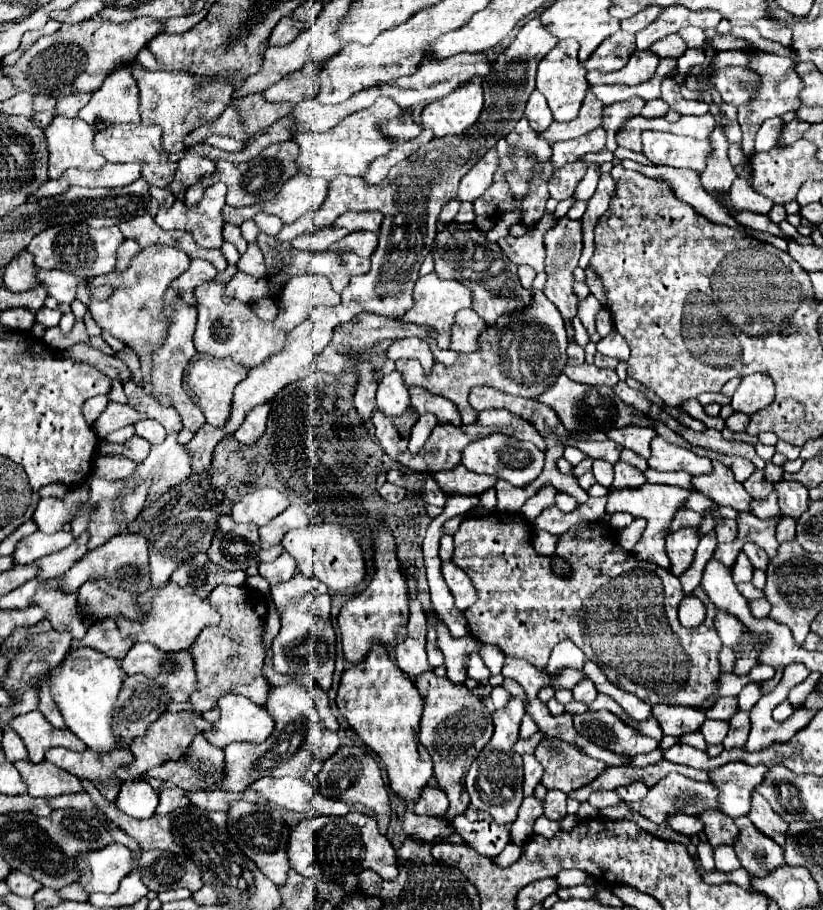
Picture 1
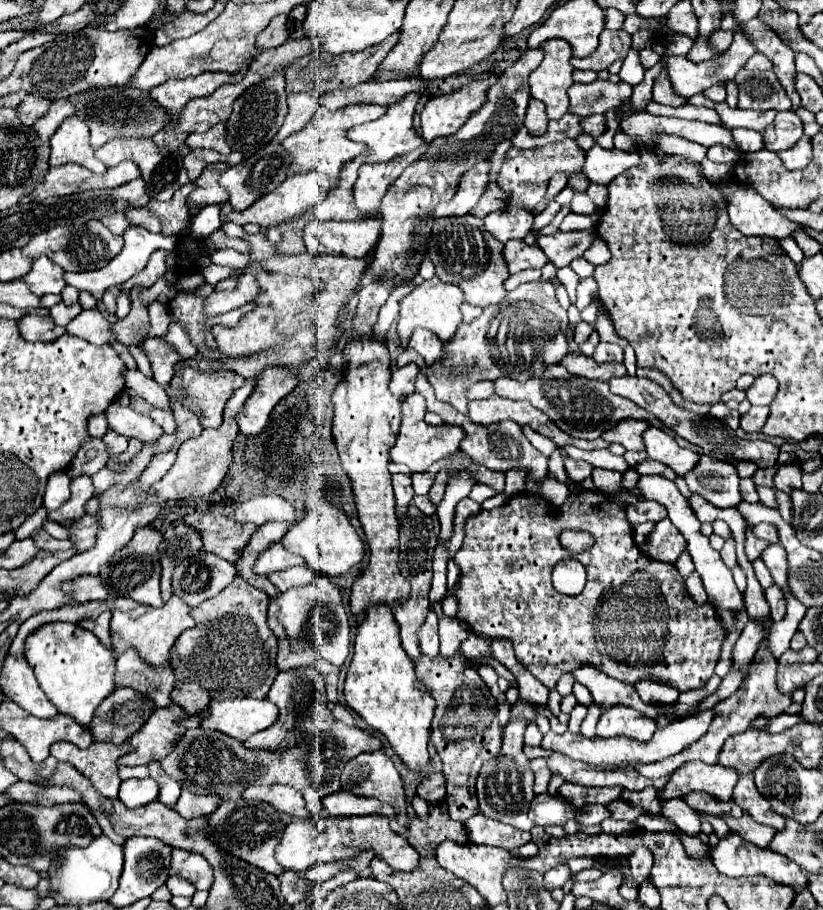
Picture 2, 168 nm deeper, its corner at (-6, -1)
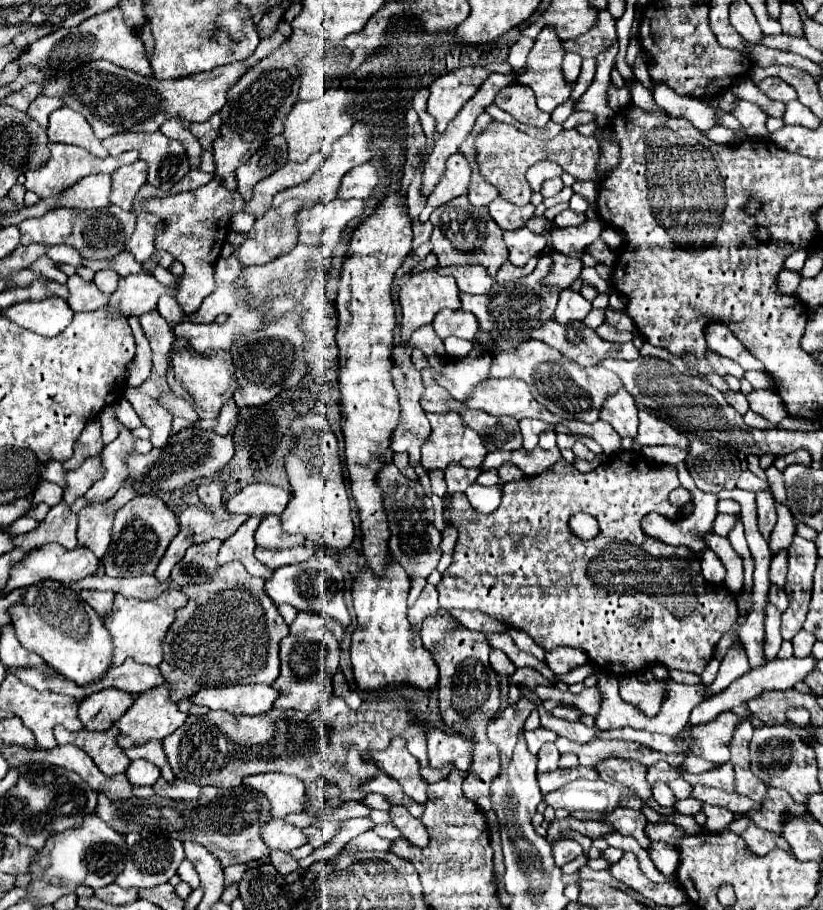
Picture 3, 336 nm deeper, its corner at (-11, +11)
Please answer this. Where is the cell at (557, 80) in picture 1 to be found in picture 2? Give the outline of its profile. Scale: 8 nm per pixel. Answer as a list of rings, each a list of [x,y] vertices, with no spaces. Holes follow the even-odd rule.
[[[551,39],[541,45],[545,57],[541,65],[529,75],[531,95],[547,105],[549,119],[561,119],[569,111],[567,89],[573,85],[571,45],[563,39]]]

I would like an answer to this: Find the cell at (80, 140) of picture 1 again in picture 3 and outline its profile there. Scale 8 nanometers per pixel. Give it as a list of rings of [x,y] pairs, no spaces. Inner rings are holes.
[[[60,107],[50,115],[48,139],[54,143],[80,145],[96,157],[108,157],[108,151],[102,147],[100,139],[94,135],[84,115],[80,115],[70,107]]]

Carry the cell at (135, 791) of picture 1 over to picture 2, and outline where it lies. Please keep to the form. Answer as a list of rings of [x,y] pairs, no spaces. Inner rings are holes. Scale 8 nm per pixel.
[[[151,777],[127,779],[121,783],[121,789],[119,789],[119,799],[129,809],[137,809],[151,801],[157,801],[157,795],[159,795],[159,787]]]

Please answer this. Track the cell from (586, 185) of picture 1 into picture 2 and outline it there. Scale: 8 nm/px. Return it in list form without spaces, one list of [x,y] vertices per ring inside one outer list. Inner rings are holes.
[[[577,193],[571,201],[571,211],[575,213],[583,213],[583,215],[591,215],[595,211],[595,203],[591,201],[591,197],[587,193]]]

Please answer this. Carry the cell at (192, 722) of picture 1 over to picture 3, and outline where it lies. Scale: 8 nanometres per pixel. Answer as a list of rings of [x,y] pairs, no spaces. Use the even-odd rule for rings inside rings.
[[[160,685],[154,689],[148,689],[144,693],[140,693],[132,707],[128,709],[128,713],[124,713],[120,719],[116,719],[116,727],[120,729],[120,737],[118,737],[118,745],[122,749],[130,747],[132,743],[140,743],[140,741],[150,741],[150,739],[164,739],[166,735],[170,735],[172,731],[176,731],[184,721],[186,721],[186,713],[178,711],[178,707],[170,701],[170,689],[168,685]]]

